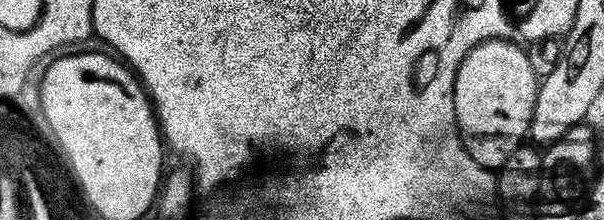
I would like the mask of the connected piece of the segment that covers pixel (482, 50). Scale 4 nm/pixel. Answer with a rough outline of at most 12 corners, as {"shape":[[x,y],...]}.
{"shape":[[512,39],[482,41],[454,77],[456,128],[500,169],[529,138],[538,76]]}

